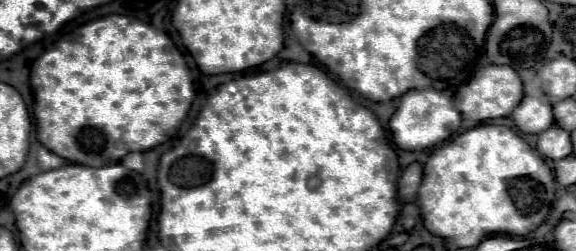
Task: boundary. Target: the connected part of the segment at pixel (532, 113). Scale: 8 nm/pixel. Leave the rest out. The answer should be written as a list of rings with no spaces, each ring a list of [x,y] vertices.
[[[525,95],[523,101],[515,107],[511,119],[523,133],[541,133],[553,125],[551,103],[545,95],[539,97]]]

